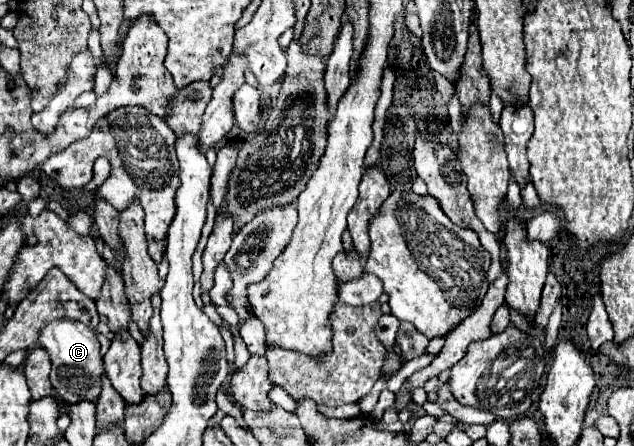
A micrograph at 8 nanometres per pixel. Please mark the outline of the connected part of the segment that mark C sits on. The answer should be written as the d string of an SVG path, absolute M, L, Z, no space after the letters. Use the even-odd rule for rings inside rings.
M70 318L50 320L40 330L38 346L46 348L50 354L50 362L52 362L50 382L66 404L76 404L78 400L84 400L84 398L96 402L104 366L100 356L100 342L86 324L82 324L80 320L70 320Z

